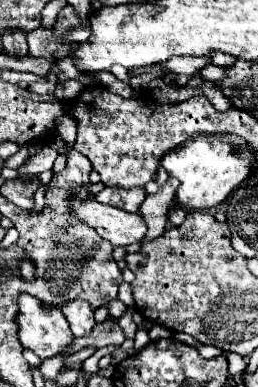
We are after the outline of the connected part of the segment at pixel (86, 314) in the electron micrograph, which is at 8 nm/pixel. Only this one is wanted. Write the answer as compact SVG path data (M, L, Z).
M75 299L71 303L65 303L61 307L63 315L67 317L71 331L75 337L83 337L89 335L89 331L95 327L95 319L93 319L93 309L89 307L87 301L83 299Z

